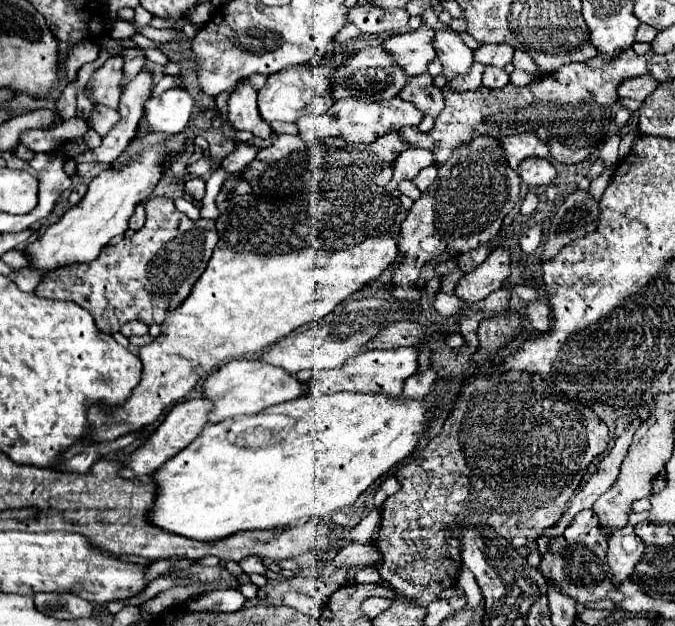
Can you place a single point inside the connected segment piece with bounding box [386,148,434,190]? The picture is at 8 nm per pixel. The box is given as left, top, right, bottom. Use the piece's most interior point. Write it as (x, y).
(407, 165)

